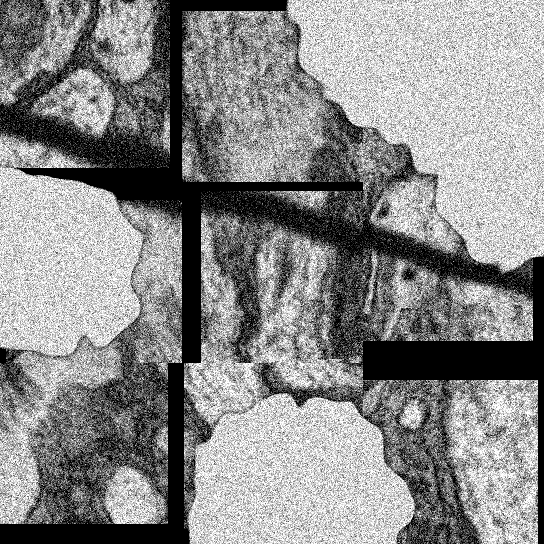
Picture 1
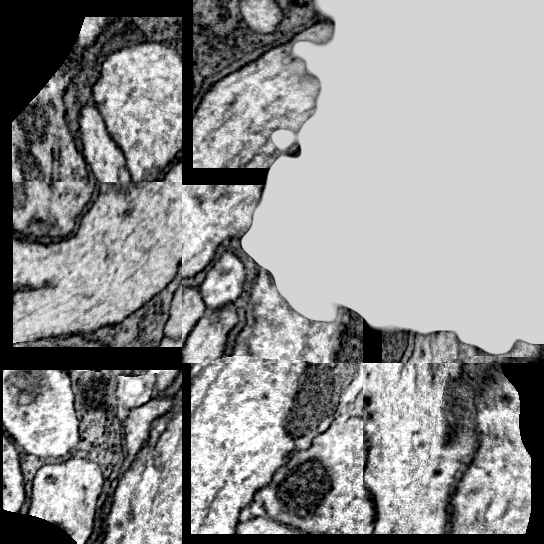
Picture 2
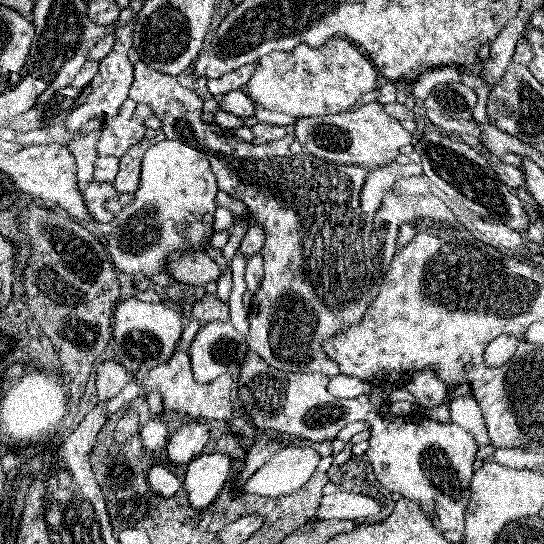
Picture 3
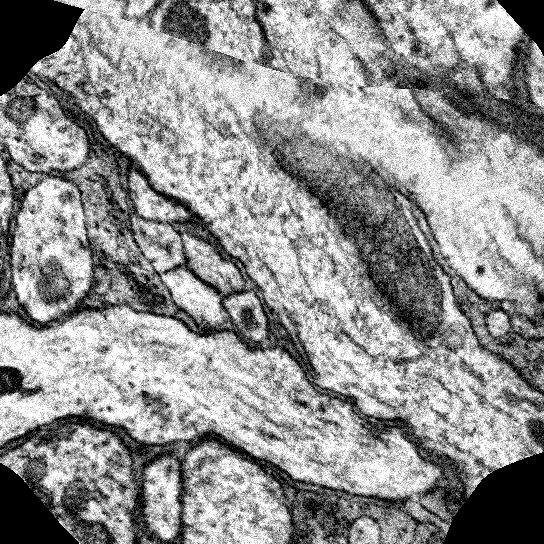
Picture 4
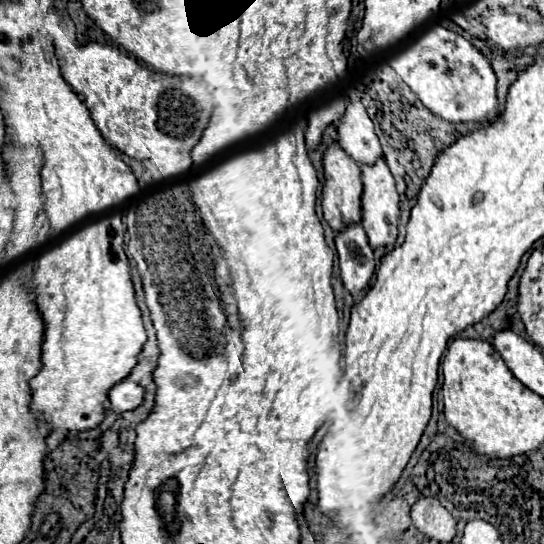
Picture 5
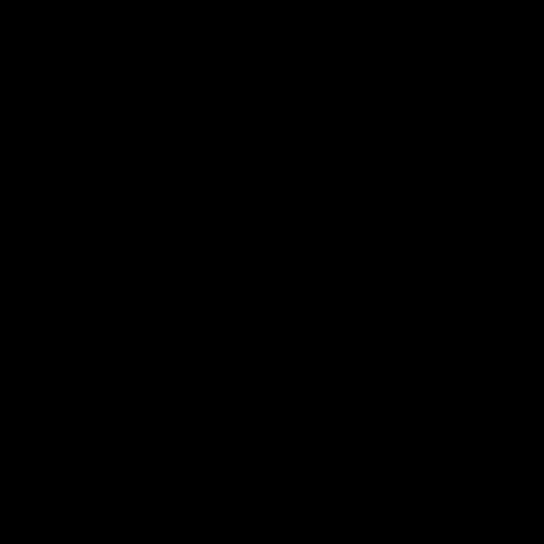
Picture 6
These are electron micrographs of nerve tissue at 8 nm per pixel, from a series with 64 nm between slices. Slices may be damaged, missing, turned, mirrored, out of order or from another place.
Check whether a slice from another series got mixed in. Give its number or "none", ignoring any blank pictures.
3

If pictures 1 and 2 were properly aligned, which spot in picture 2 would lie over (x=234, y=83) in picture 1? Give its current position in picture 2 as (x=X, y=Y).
(x=170, y=505)

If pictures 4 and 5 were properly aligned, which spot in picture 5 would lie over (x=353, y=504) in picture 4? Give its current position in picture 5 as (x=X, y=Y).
(x=409, y=481)

